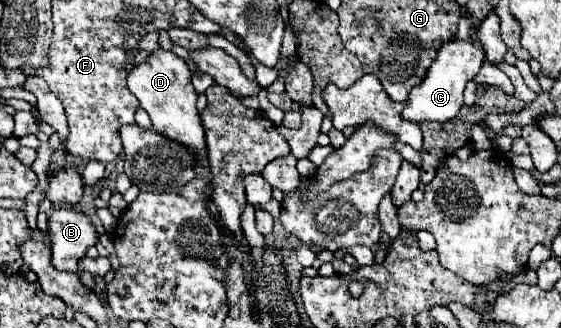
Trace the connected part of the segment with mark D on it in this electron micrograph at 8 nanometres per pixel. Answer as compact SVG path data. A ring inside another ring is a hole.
M155 49L143 63L139 63L131 73L127 75L127 87L129 91L139 99L141 107L149 113L153 127L163 133L165 137L171 137L179 143L185 143L187 147L195 149L199 153L199 177L203 177L209 183L211 189L211 179L209 179L209 165L205 157L205 133L201 125L201 117L197 115L195 103L197 103L197 93L191 85L191 69L185 63L185 59L177 57L173 51L167 49Z

